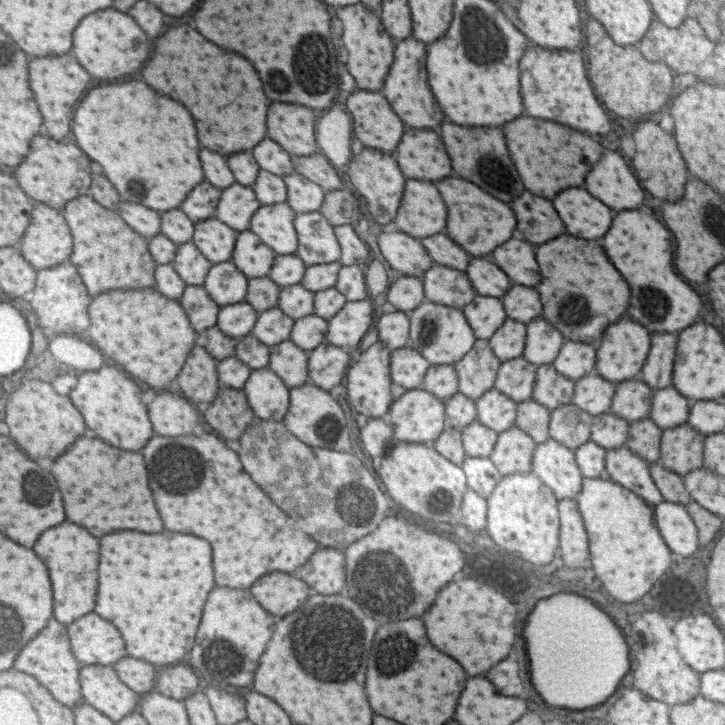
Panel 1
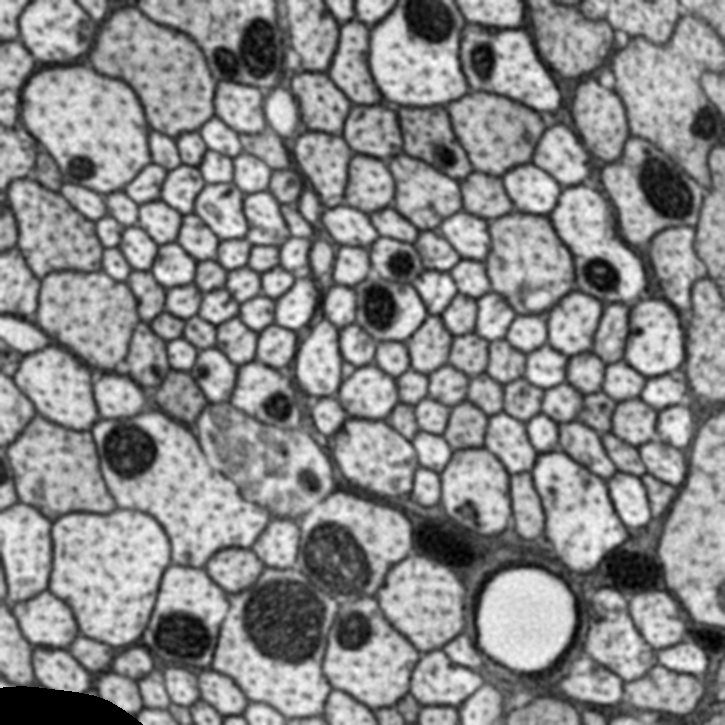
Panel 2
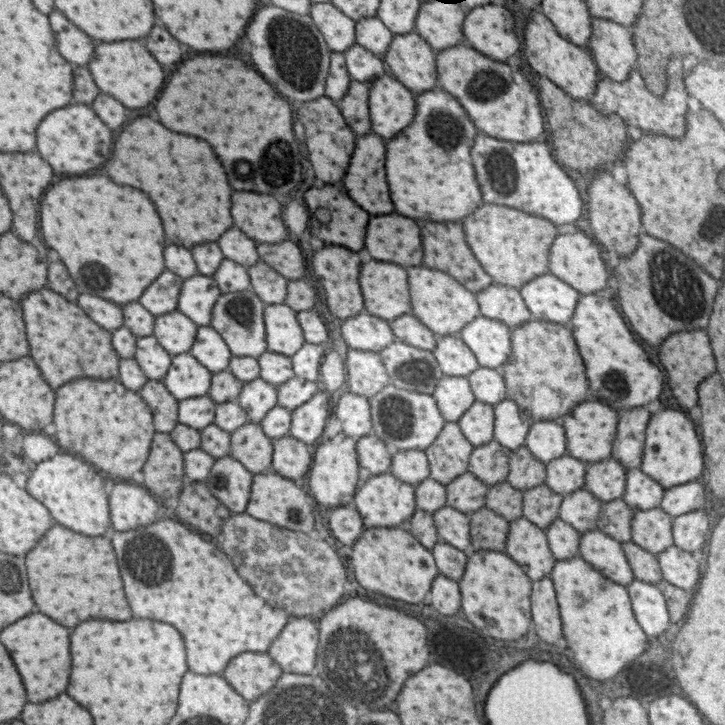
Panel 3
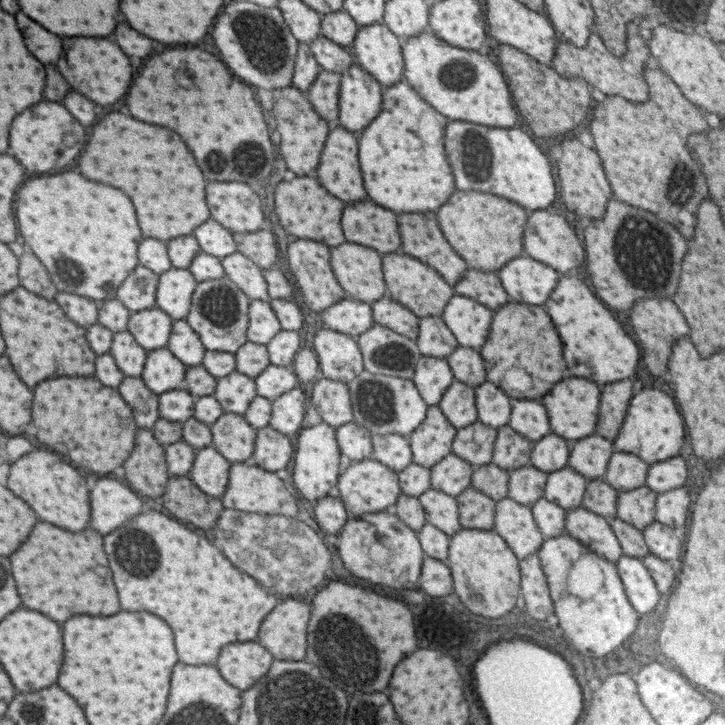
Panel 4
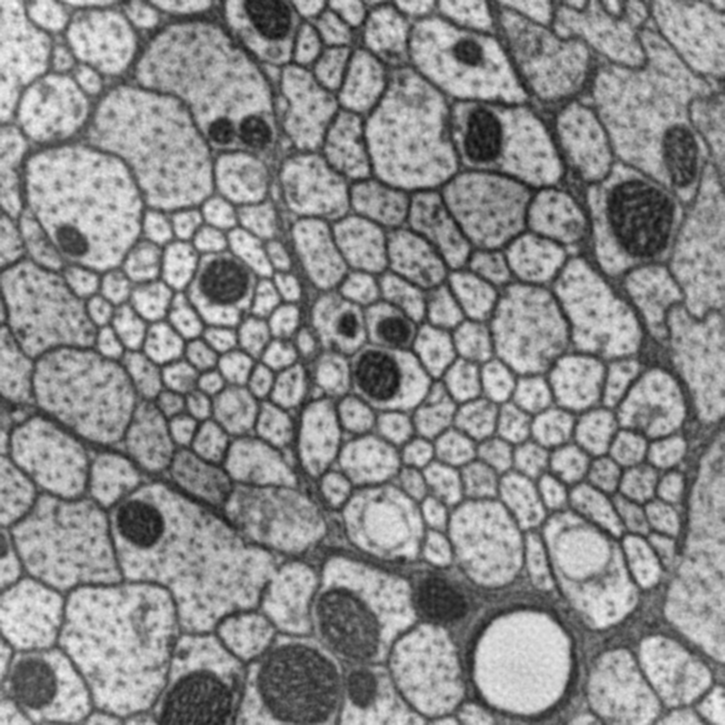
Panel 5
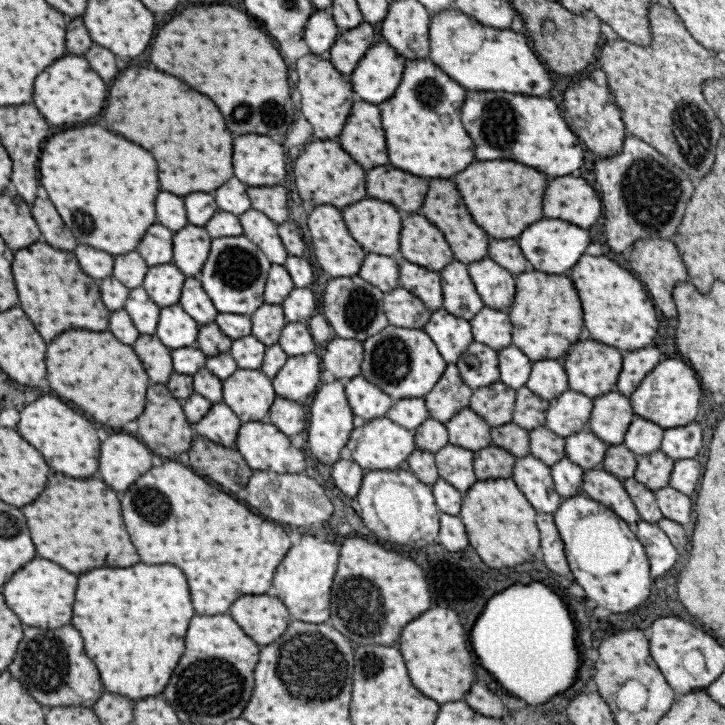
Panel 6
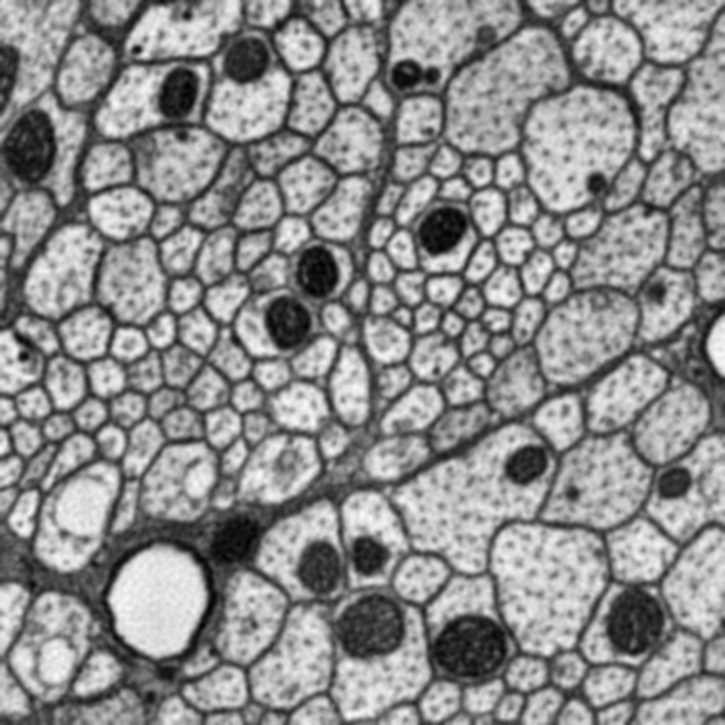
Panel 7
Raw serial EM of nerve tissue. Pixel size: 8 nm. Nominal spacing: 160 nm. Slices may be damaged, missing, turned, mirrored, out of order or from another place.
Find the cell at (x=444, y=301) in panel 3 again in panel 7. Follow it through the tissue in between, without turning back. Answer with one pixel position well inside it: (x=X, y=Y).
(x=261, y=208)

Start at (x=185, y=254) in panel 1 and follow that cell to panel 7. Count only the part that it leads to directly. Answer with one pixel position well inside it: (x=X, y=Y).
(x=535, y=274)

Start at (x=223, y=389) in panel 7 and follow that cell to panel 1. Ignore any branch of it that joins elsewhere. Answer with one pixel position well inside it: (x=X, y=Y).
(x=493, y=410)

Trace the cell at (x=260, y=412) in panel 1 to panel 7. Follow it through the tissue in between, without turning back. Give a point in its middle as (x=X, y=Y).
(x=460, y=386)

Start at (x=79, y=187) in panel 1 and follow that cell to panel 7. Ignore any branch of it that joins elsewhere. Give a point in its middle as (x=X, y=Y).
(x=671, y=173)

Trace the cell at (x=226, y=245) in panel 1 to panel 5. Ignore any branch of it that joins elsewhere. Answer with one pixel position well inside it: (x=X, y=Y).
(x=151, y=300)

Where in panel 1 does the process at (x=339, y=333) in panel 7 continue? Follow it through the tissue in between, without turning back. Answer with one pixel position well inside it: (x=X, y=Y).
(x=393, y=329)

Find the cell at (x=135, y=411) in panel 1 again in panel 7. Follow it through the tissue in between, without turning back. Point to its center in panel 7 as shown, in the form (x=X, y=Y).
(x=619, y=399)

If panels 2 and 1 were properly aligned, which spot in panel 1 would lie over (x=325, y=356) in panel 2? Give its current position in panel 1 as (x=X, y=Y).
(x=372, y=378)

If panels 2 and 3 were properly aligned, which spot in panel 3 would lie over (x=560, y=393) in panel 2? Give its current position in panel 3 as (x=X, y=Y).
(x=580, y=502)

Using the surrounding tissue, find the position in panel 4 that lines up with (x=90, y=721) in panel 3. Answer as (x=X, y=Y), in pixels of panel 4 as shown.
(x=84, y=717)

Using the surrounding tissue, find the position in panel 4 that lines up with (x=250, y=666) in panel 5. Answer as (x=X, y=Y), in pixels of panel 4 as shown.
(x=248, y=693)

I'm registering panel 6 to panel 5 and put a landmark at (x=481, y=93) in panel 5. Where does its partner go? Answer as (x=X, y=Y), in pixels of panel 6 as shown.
(x=501, y=79)

